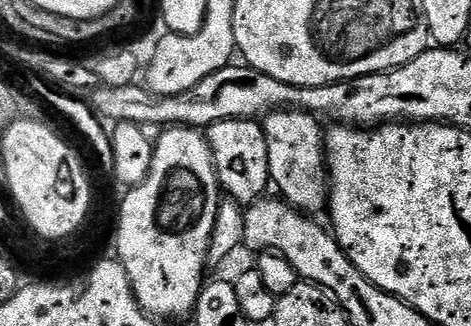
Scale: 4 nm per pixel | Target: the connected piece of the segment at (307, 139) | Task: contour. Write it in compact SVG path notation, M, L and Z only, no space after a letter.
M279 110L271 112L261 121L268 142L268 164L273 187L278 187L277 195L291 208L307 214L325 213L328 208L328 169L326 167L326 142L324 128L321 128L317 115L301 110Z

